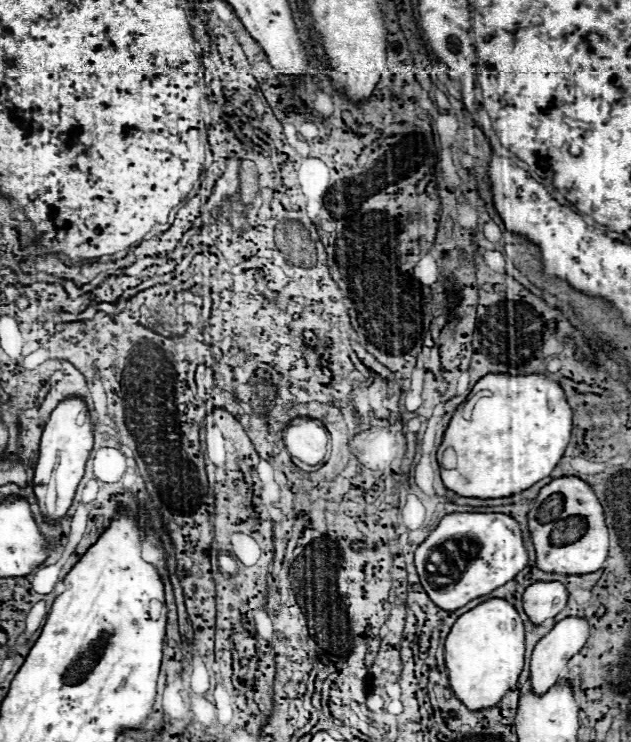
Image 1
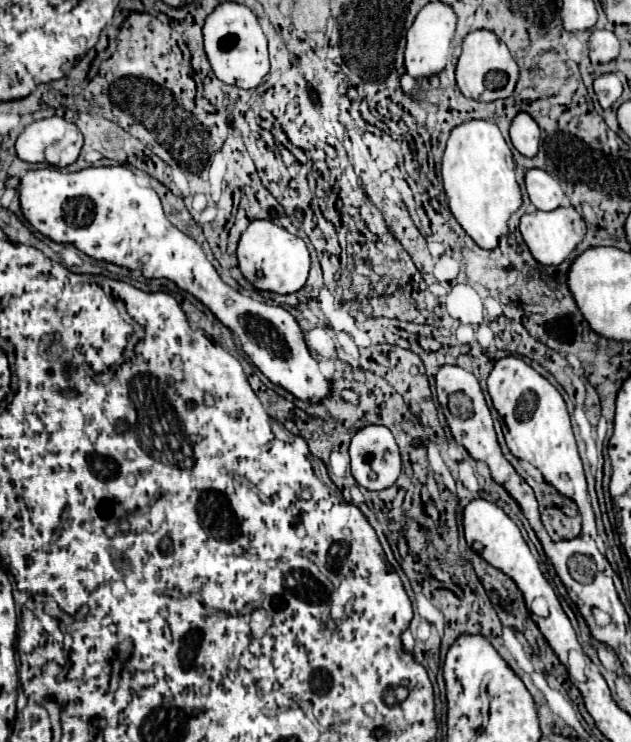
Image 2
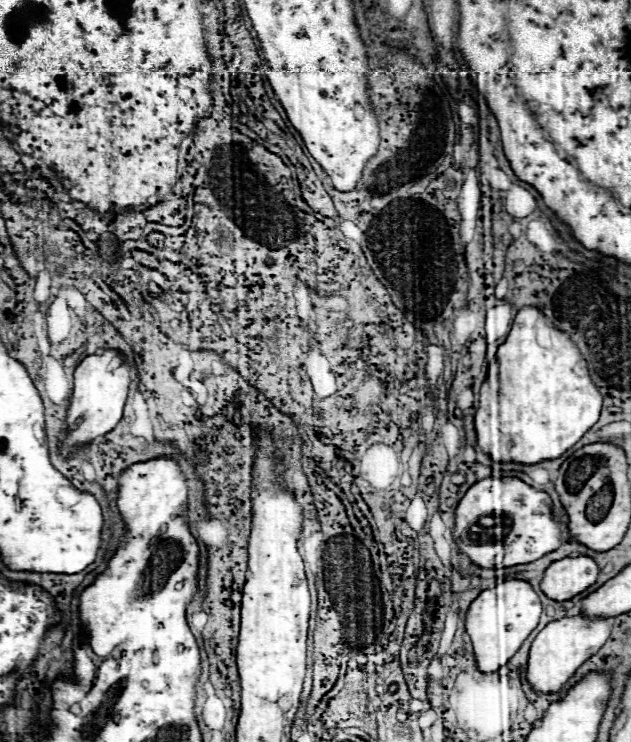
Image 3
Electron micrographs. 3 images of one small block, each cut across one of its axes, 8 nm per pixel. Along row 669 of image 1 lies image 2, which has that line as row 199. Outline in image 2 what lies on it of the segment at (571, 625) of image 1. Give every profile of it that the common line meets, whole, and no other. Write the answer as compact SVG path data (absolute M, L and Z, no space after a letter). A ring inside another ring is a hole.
M528 170L526 172L526 192L530 196L530 202L544 212L550 212L554 208L564 206L564 192L556 178L552 178L544 170Z

